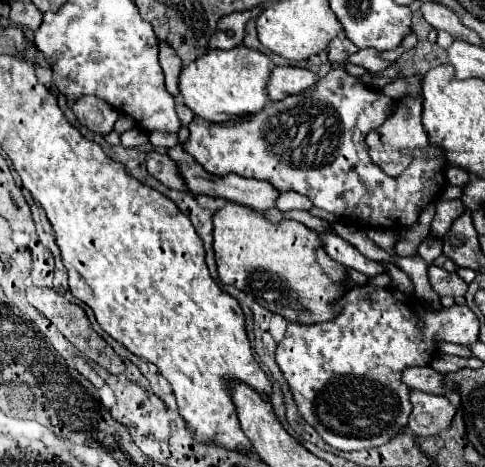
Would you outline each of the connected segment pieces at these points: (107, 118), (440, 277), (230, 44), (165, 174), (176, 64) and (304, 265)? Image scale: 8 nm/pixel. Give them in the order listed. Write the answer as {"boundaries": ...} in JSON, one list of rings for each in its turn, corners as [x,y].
{"boundaries":[[[[82,96],[72,104],[74,116],[80,120],[82,126],[86,126],[92,132],[108,134],[114,130],[114,122],[118,118],[118,112],[108,104],[102,102],[96,96]]],[[[430,266],[428,276],[430,276],[430,284],[432,284],[432,288],[438,296],[456,298],[456,296],[466,294],[468,284],[462,278],[458,278],[458,274],[450,274],[450,272],[446,272],[444,268],[438,268],[438,266]]],[[[262,6],[252,8],[252,10],[244,10],[244,12],[234,12],[230,16],[224,16],[218,22],[218,32],[212,36],[210,40],[210,48],[218,48],[218,50],[232,50],[236,46],[242,44],[244,40],[244,28],[246,22],[252,18],[258,18],[262,12]]],[[[156,150],[148,152],[146,154],[146,168],[164,186],[168,186],[172,190],[186,190],[180,174],[176,170],[176,164],[168,158],[168,154],[162,154],[162,152],[156,152]]],[[[160,42],[160,66],[164,70],[164,76],[166,76],[166,90],[172,94],[172,96],[180,96],[180,90],[178,90],[178,78],[180,78],[180,70],[182,70],[182,62],[180,58],[174,54],[174,50],[168,46],[168,44],[162,44]]],[[[226,202],[222,208],[218,208],[212,216],[214,222],[214,254],[216,254],[216,266],[218,266],[218,278],[224,284],[232,284],[244,294],[252,296],[260,306],[268,308],[274,314],[284,316],[290,322],[300,324],[314,324],[314,322],[326,322],[328,318],[334,318],[334,308],[330,306],[336,298],[344,296],[342,280],[346,276],[344,266],[334,262],[322,248],[322,242],[318,234],[306,226],[302,226],[296,220],[282,220],[278,224],[272,224],[262,212],[254,212],[246,206]]]]}

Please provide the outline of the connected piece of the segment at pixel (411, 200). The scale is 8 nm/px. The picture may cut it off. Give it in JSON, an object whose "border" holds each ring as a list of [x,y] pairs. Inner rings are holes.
{"border":[[[336,68],[328,72],[320,82],[296,96],[288,96],[280,102],[270,102],[262,112],[248,114],[238,120],[230,120],[226,124],[210,124],[204,118],[194,116],[188,124],[190,138],[182,144],[182,148],[192,154],[210,174],[238,174],[244,178],[256,178],[270,182],[278,192],[294,190],[312,200],[316,208],[322,208],[338,218],[348,218],[352,222],[370,224],[370,226],[386,226],[392,230],[402,230],[412,226],[420,212],[432,202],[440,188],[435,181],[436,172],[444,166],[442,158],[426,158],[425,154],[416,152],[414,164],[406,168],[398,178],[390,178],[384,170],[372,162],[368,156],[368,146],[364,142],[366,134],[378,128],[394,110],[394,100],[384,96],[378,90],[372,90],[354,76],[348,76],[344,68]]]}

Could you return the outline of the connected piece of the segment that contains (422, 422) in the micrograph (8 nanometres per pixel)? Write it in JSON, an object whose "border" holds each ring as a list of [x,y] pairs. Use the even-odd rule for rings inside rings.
{"border":[[[422,390],[410,392],[410,402],[414,406],[408,418],[408,430],[414,438],[434,438],[446,430],[456,414],[454,406],[446,396],[434,396]]]}

